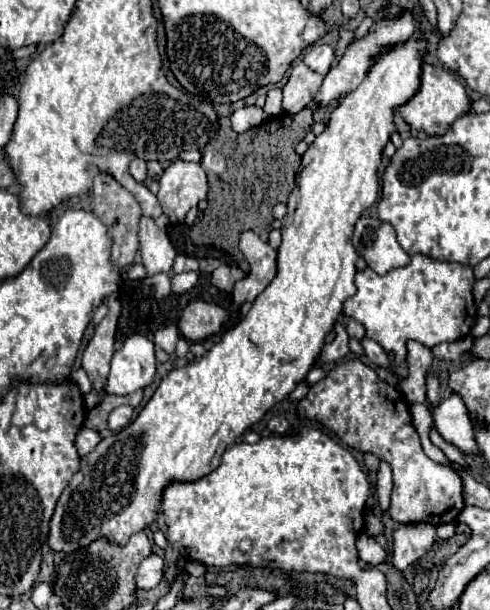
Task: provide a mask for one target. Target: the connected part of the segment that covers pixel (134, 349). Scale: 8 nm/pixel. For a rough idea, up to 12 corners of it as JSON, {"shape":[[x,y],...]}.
{"shape":[[129,337],[111,359],[101,391],[85,395],[95,407],[105,395],[129,395],[155,377],[155,349]]}

